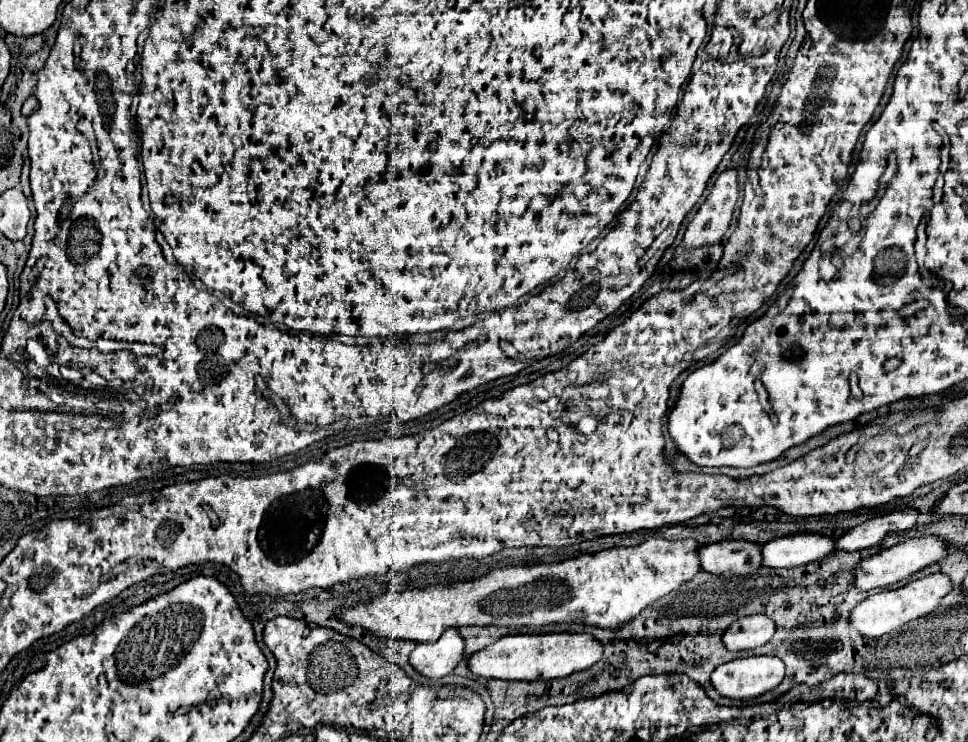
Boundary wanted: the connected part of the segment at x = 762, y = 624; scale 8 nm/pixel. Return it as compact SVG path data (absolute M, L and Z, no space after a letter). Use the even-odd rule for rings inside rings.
M749 615L733 621L723 633L723 645L729 651L755 649L771 641L777 627L767 615Z

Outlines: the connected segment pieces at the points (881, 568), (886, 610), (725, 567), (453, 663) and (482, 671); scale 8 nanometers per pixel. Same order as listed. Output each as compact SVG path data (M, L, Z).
M929 535L929 537L915 537L915 539L907 539L903 543L897 543L889 549L881 549L879 553L863 559L855 569L853 569L853 585L867 593L871 589L879 589L879 587L889 587L889 585L895 585L899 583L901 579L921 571L923 567L939 561L941 557L945 557L949 551L949 545L945 541L941 541L939 537L935 535Z
M935 573L935 575L927 575L921 577L917 581L911 581L899 589L891 589L891 591L881 591L881 593L873 593L867 599L863 599L851 613L849 613L849 623L863 635L863 637L871 637L877 639L913 619L925 617L929 613L933 613L933 609L937 607L937 603L951 591L951 579L943 573Z
M725 539L703 545L699 551L701 567L713 575L749 575L761 567L761 545L743 539Z
M447 629L435 643L417 643L409 655L413 669L429 679L441 679L449 675L463 659L465 641L457 629Z
M553 633L553 635L509 635L493 645L475 651L467 665L473 675L487 679L507 679L507 681L549 681L557 677L567 677L575 671L589 669L603 655L603 645L597 639L577 633Z

